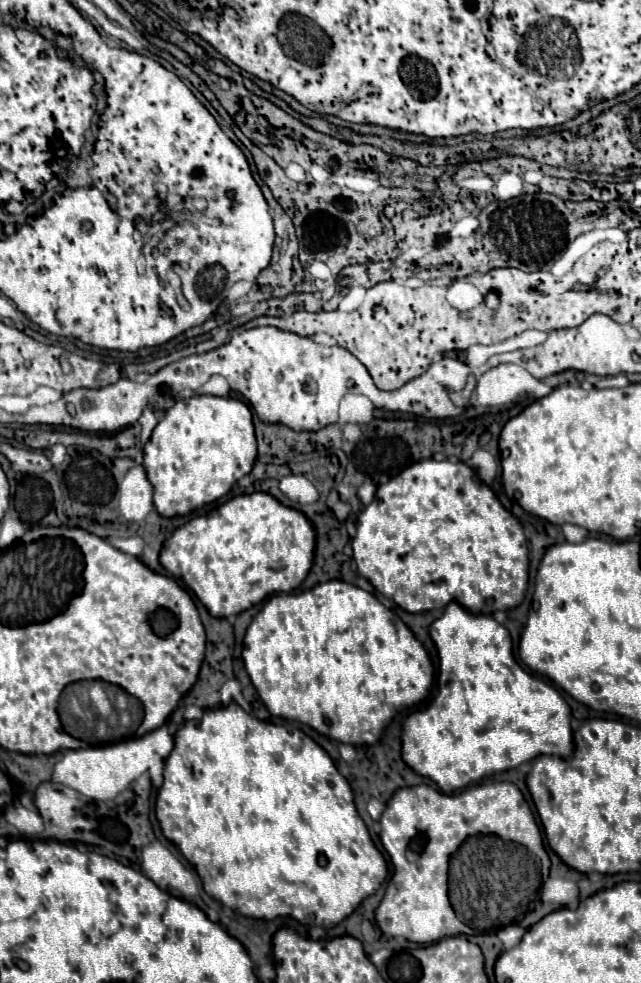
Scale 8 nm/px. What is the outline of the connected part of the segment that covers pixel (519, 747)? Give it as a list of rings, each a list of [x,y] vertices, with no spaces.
[[[450,603],[444,615],[430,627],[440,655],[438,695],[428,707],[414,711],[402,727],[402,759],[420,775],[430,777],[442,791],[450,793],[486,775],[514,769],[538,755],[568,759],[574,751],[570,707],[560,693],[540,675],[524,671],[514,659],[512,637],[506,627],[490,615],[472,615],[458,603]]]

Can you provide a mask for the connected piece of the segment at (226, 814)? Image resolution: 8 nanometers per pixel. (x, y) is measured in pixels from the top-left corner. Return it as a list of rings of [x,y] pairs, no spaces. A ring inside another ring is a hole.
[[[230,703],[228,707],[216,707],[216,709],[206,709],[204,717],[198,721],[186,721],[186,725],[176,733],[176,745],[170,757],[166,759],[164,767],[164,785],[158,791],[156,797],[156,817],[160,821],[160,827],[164,835],[178,845],[182,855],[190,861],[190,864],[198,871],[204,891],[218,899],[222,905],[230,907],[236,913],[242,913],[246,917],[254,919],[274,919],[280,915],[292,917],[300,921],[302,925],[320,925],[324,929],[330,929],[338,925],[342,919],[346,919],[366,897],[376,893],[380,883],[388,875],[388,865],[382,853],[376,849],[376,845],[370,839],[370,833],[362,821],[362,817],[356,811],[354,805],[354,795],[348,785],[348,781],[338,773],[334,761],[330,755],[314,741],[310,739],[304,731],[298,729],[286,729],[282,725],[272,725],[260,720],[253,714],[242,711],[236,703]],[[318,853],[324,853],[328,857],[328,865],[320,867],[316,863]]]

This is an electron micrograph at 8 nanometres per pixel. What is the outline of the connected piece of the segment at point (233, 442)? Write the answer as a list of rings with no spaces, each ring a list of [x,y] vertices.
[[[194,395],[180,399],[166,411],[162,421],[154,427],[150,441],[144,445],[144,469],[154,487],[154,507],[162,517],[188,515],[190,511],[224,497],[232,485],[250,473],[256,459],[256,437],[250,407],[234,397]]]

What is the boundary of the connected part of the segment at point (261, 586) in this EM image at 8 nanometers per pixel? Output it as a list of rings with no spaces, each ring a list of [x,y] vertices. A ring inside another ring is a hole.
[[[268,493],[238,495],[216,507],[214,513],[194,517],[178,527],[172,537],[166,539],[160,553],[160,563],[170,575],[184,579],[184,585],[194,591],[212,617],[230,617],[258,605],[274,593],[296,589],[312,567],[312,553],[316,547],[316,537],[312,535],[312,523],[302,511],[282,505]]]

